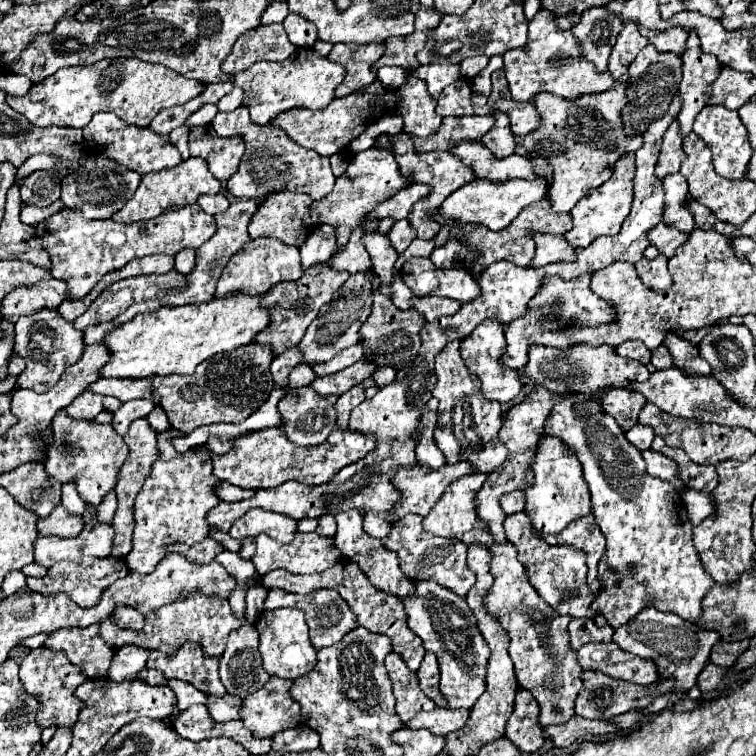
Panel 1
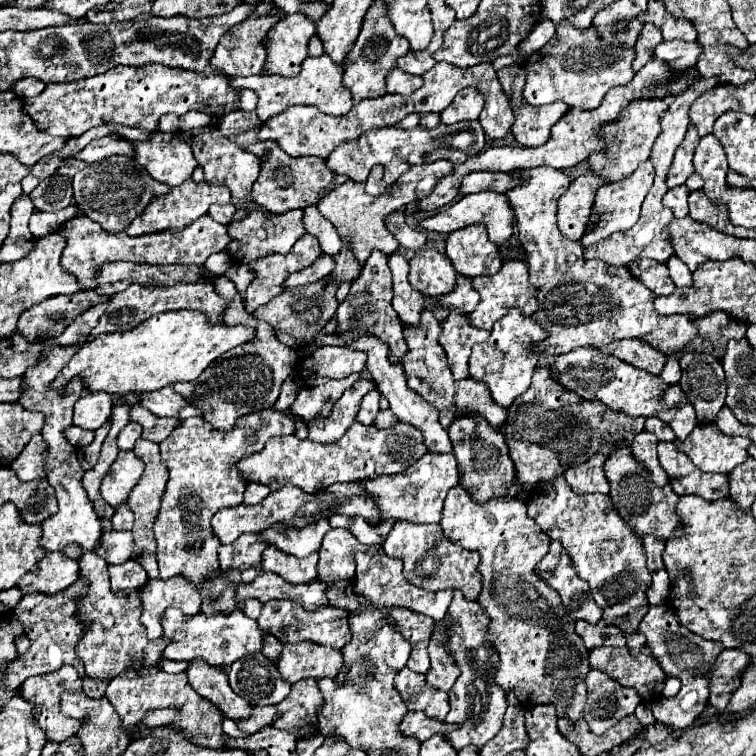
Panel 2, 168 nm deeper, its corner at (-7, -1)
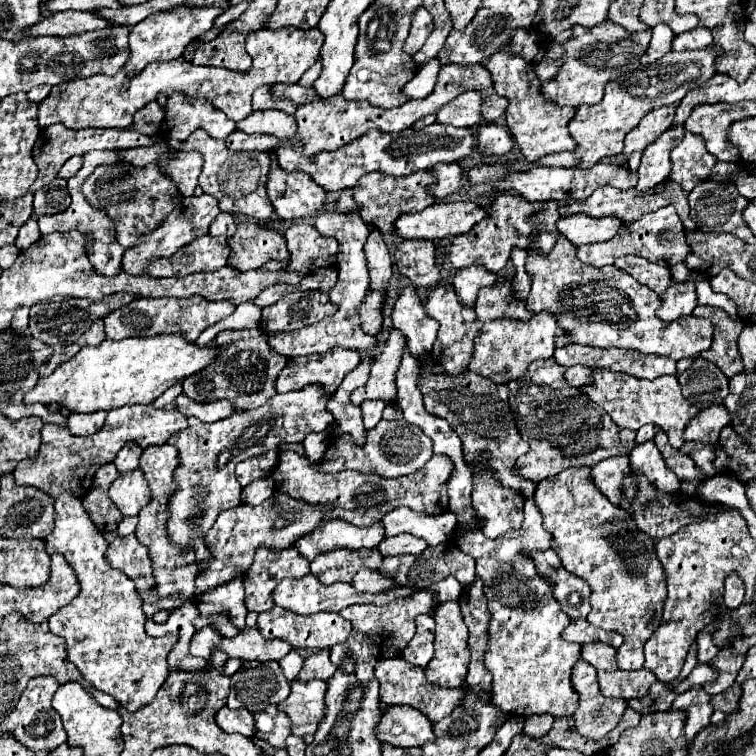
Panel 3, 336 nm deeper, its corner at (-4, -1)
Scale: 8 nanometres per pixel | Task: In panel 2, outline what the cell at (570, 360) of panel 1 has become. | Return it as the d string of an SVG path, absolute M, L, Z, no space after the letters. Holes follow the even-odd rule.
M594 346L576 348L568 354L556 356L556 362L554 362L552 370L558 376L558 384L562 388L570 390L570 392L576 392L580 398L600 400L608 408L626 412L628 416L646 416L646 418L656 416L656 418L664 420L666 424L672 426L678 442L682 442L698 422L692 404L682 404L678 408L668 408L664 402L660 402L662 392L664 392L664 388L668 388L668 384L664 384L658 376L654 376L650 372L642 372L640 368L634 368L632 364L626 364L626 362L618 360L616 356L606 356Z

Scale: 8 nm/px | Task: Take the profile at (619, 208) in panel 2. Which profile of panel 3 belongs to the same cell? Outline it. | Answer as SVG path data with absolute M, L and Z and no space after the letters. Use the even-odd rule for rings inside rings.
M673 124L669 130L665 130L653 144L649 144L643 150L641 166L639 166L639 182L637 190L645 192L647 188L653 188L655 184L667 180L671 172L671 160L669 152L679 144L685 136L685 128L681 124Z

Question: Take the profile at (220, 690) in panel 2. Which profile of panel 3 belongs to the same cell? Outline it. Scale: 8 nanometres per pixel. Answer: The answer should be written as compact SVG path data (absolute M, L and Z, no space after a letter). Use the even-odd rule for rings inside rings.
M223 706L223 710L217 712L217 724L223 732L239 732L247 738L255 736L253 714L247 710L229 710L227 706Z

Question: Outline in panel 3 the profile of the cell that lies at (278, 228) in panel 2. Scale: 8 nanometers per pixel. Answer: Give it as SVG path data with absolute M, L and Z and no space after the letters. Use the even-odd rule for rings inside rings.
M241 222L237 226L237 234L229 240L229 248L233 250L229 254L229 266L231 268L237 268L241 272L261 268L269 260L289 260L289 252L287 252L285 238L279 232L275 232L275 230L263 228L263 226L253 224L253 222Z

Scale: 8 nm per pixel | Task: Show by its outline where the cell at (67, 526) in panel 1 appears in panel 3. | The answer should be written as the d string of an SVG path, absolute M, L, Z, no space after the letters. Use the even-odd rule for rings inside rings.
M59 496L59 500L55 500L55 528L53 528L51 536L47 536L45 544L47 544L47 552L51 552L51 554L59 552L67 558L67 562L75 570L75 576L81 586L79 596L49 618L49 630L65 640L67 658L77 666L77 670L83 674L83 678L87 682L91 682L97 690L103 690L103 692L115 696L121 702L121 706L127 708L129 712L135 712L135 710L143 708L145 704L151 704L157 690L161 688L161 684L165 682L165 678L169 674L169 666L153 666L153 664L165 662L167 640L151 638L145 634L147 618L141 610L141 600L135 590L135 584L123 572L119 572L107 564L107 560L105 560L107 542L103 538L103 534L99 534L99 530L91 522L85 508L81 506L81 500L71 500L71 496Z

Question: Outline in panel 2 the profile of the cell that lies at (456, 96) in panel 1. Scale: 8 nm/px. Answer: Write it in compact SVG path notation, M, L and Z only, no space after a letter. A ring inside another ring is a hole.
M464 88L456 94L452 104L440 114L442 124L454 124L460 120L478 120L482 112L484 100L482 94L478 94L476 88Z

